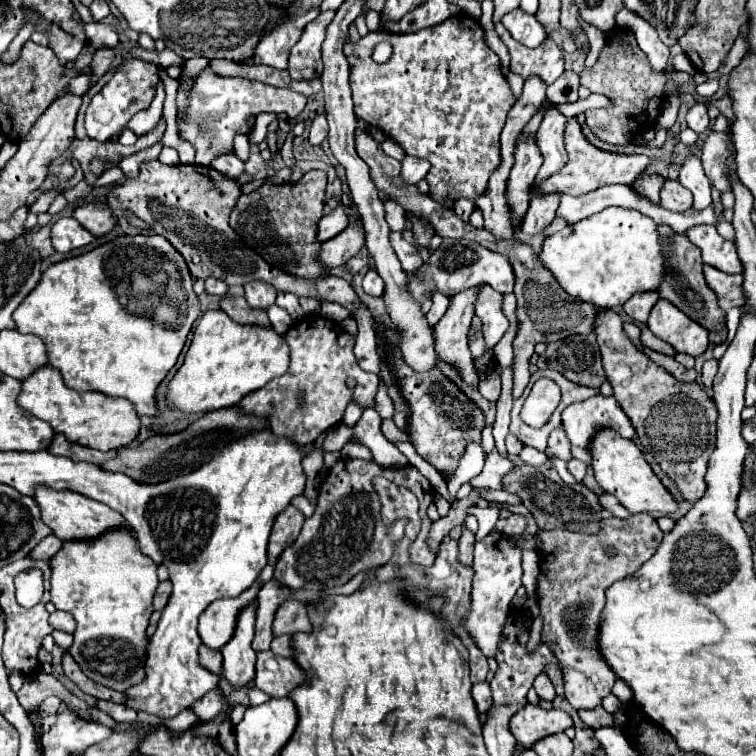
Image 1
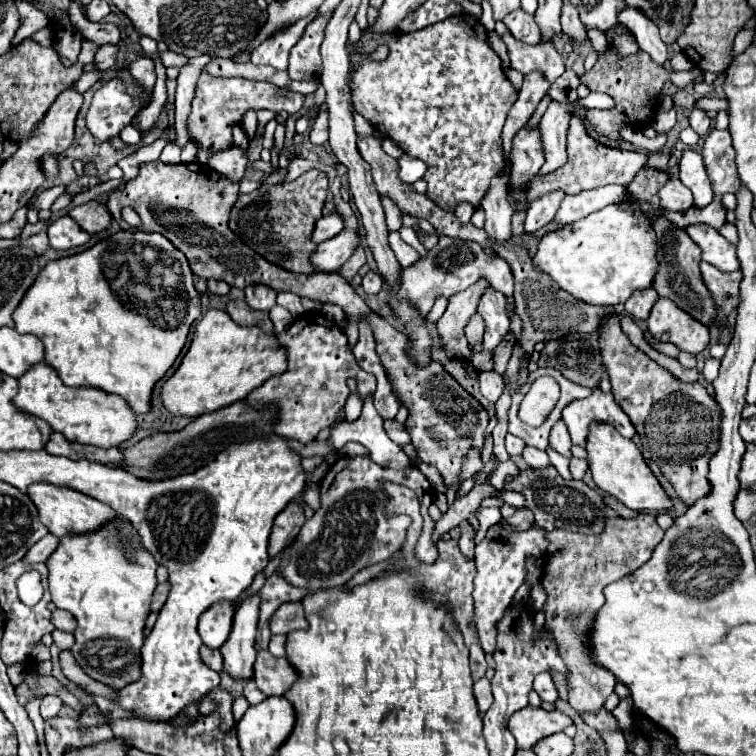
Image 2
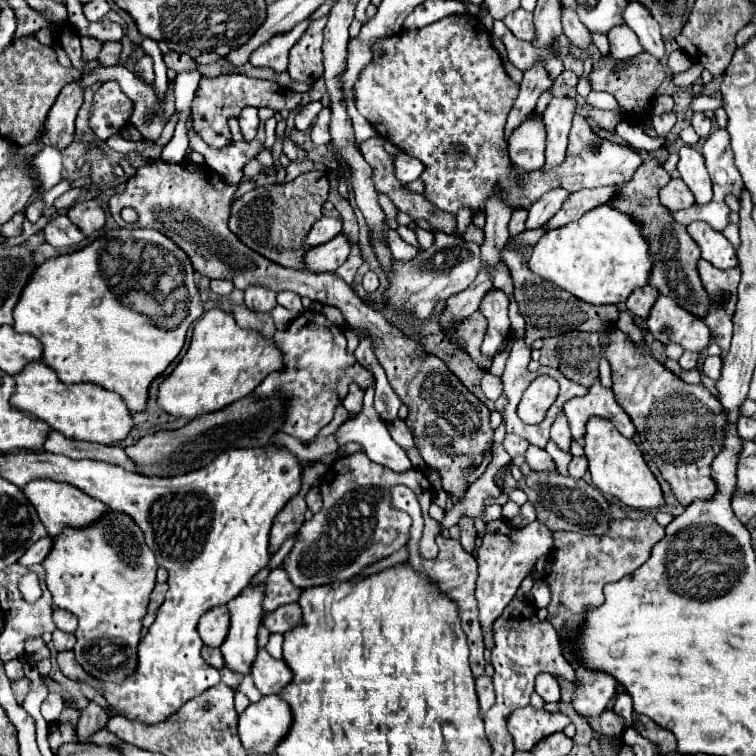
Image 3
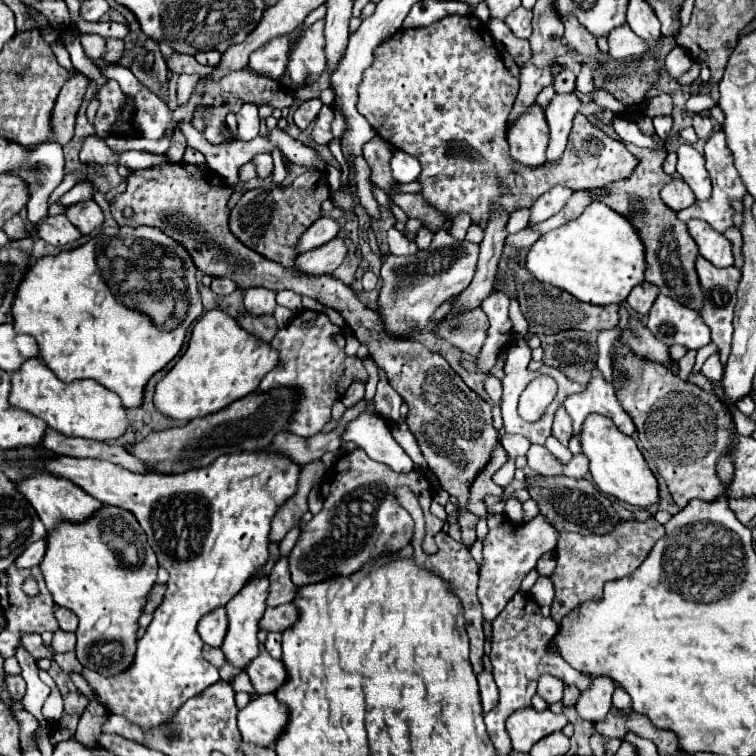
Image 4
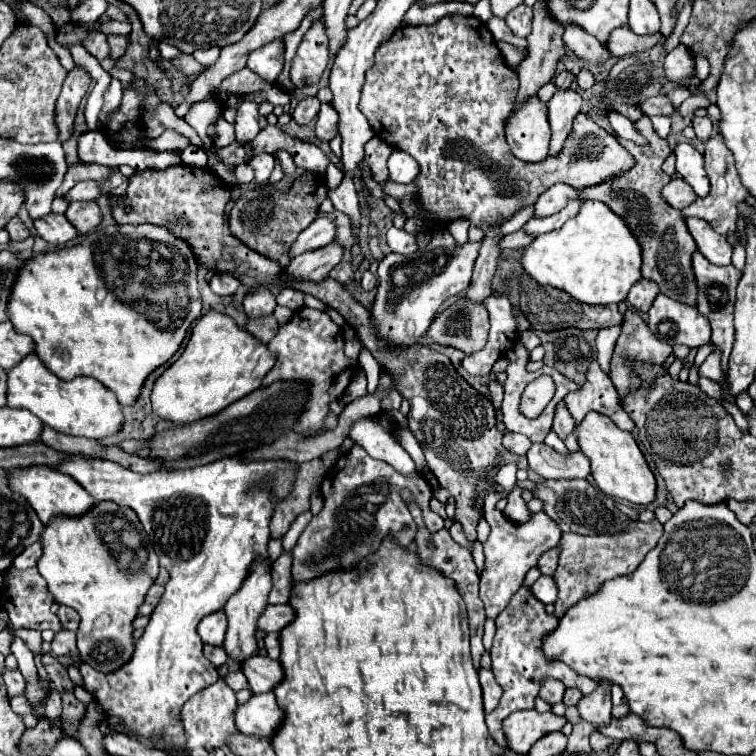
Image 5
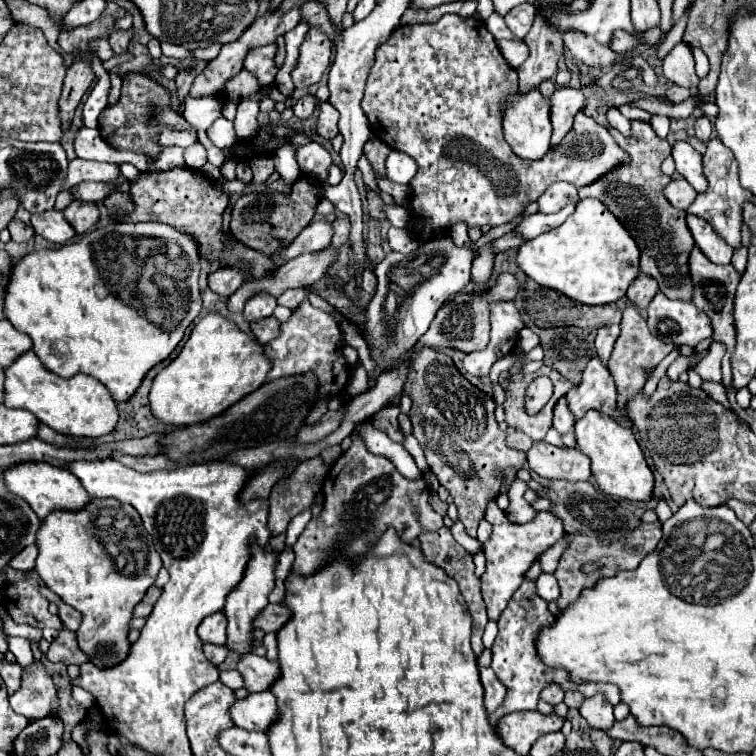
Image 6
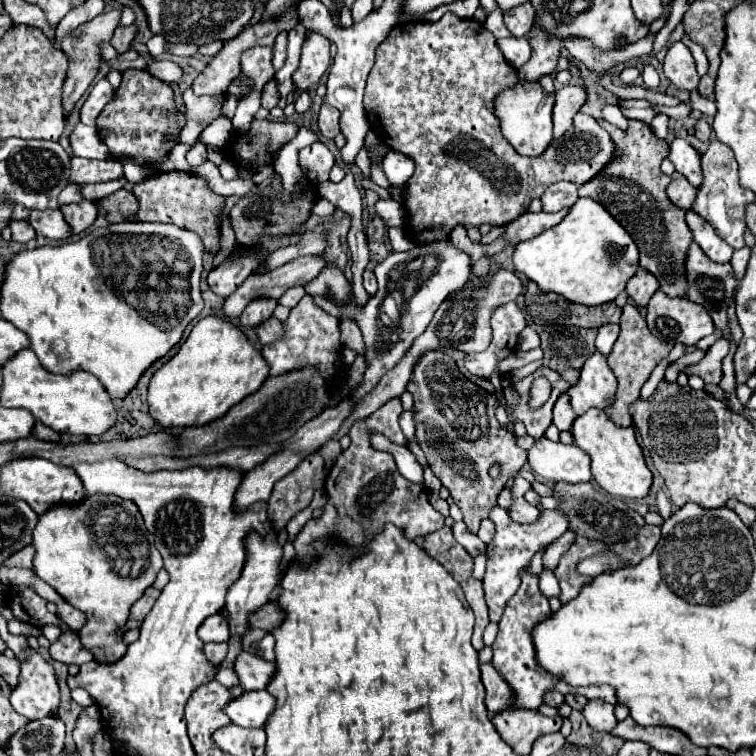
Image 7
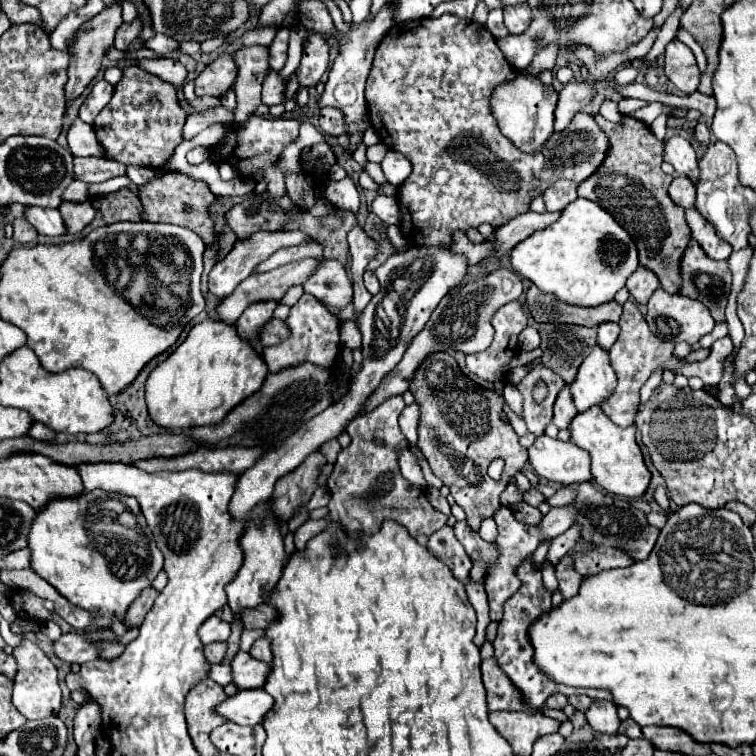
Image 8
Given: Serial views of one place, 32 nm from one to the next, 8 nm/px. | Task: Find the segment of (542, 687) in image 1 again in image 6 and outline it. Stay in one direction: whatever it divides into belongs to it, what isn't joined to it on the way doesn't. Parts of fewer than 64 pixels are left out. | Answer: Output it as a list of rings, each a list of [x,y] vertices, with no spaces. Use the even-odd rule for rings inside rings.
[[[550,684],[550,686],[546,686],[544,692],[542,692],[542,700],[548,702],[550,706],[556,706],[556,704],[560,704],[560,702],[564,700],[564,692],[562,692],[556,684]]]

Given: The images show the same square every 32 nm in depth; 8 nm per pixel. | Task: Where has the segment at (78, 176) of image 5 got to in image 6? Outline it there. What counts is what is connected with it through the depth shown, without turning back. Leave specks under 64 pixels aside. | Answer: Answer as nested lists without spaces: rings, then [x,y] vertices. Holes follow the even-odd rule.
[[[74,158],[68,168],[68,178],[62,190],[68,190],[80,182],[112,182],[120,176],[120,166],[110,162]]]

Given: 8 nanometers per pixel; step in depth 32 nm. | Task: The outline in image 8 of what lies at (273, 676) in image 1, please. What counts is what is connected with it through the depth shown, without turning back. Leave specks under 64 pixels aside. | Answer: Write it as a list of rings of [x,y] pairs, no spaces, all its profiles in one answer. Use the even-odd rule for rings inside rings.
[[[238,652],[232,660],[232,680],[238,688],[262,688],[270,666],[254,660],[248,652]]]

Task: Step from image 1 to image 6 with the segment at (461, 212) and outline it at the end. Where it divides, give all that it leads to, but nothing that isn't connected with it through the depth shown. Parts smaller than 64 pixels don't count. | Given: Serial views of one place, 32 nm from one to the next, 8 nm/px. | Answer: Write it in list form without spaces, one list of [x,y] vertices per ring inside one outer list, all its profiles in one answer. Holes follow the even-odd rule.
[[[456,224],[450,232],[450,238],[454,240],[456,246],[474,246],[468,238],[468,226],[466,224]]]

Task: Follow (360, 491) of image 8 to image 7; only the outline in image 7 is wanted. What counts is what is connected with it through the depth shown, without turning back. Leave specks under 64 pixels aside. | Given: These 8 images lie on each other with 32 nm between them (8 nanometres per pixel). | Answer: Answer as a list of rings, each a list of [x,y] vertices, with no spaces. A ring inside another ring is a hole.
[[[392,398],[384,406],[380,406],[372,416],[366,416],[352,424],[348,432],[348,436],[352,438],[352,444],[350,448],[342,450],[324,484],[328,494],[328,504],[324,508],[324,514],[318,520],[308,520],[294,540],[298,560],[308,562],[314,554],[310,546],[312,540],[328,532],[334,532],[350,546],[360,548],[364,542],[372,540],[384,528],[386,522],[400,526],[406,532],[406,536],[412,540],[416,536],[426,536],[428,532],[436,532],[444,526],[446,518],[430,506],[428,492],[424,490],[424,486],[404,480],[392,456],[388,452],[380,452],[370,446],[372,432],[382,432],[394,444],[406,444],[406,438],[398,426],[400,412],[402,412],[402,400]]]

